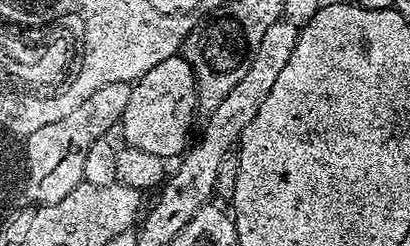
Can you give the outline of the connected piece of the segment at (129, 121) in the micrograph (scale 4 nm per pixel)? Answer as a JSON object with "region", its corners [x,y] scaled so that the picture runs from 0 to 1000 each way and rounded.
{"region":[[[439,220],[407,232],[407,248],[373,256],[354,309],[322,341],[317,407],[290,516],[305,528],[312,593],[359,606],[405,654],[420,630],[439,634],[463,593],[461,528],[471,516],[471,463],[485,451],[485,341],[471,268]]]}

